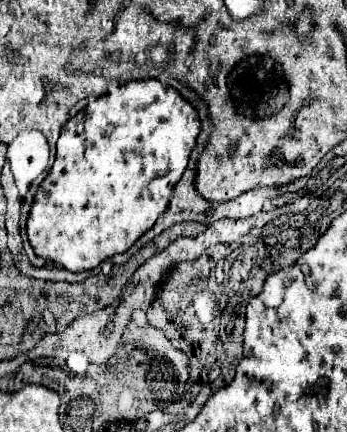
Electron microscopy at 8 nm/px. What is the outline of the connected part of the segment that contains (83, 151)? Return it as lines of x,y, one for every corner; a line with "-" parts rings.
158,79
128,81
116,91
90,101
62,127
54,165
34,195
26,221
34,253
72,273
80,273
96,269
108,257
130,249
156,223
156,217
164,213
170,193
188,165
198,133
200,119
194,107
176,89

